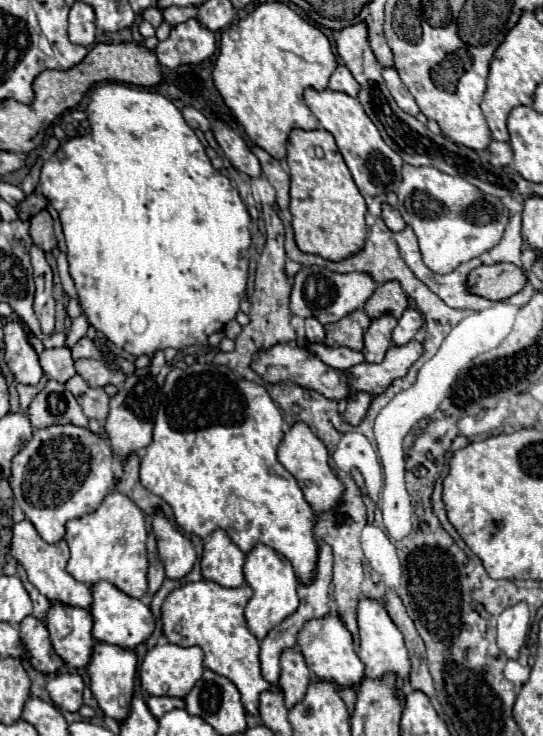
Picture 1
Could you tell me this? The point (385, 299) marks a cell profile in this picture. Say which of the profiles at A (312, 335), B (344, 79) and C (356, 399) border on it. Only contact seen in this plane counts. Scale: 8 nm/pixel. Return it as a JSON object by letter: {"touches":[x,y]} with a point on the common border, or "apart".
{"A":"apart","B":"apart","C":"apart"}

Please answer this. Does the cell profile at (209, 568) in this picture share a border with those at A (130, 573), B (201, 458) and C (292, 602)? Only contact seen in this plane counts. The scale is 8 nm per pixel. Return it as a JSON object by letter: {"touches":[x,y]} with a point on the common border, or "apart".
{"A":"apart","B":{"touches":[228,537]},"C":{"touches":[243,569]}}

